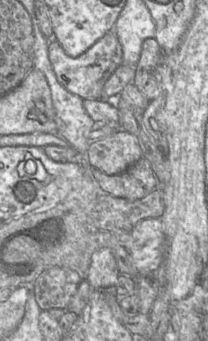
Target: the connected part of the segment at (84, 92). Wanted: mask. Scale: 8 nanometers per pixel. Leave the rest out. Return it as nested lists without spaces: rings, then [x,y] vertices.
[[[113,31],[107,32],[88,50],[77,57],[66,54],[55,40],[48,43],[48,56],[58,82],[70,93],[82,99],[98,100],[101,98],[103,85],[111,74],[123,63],[121,43]]]

